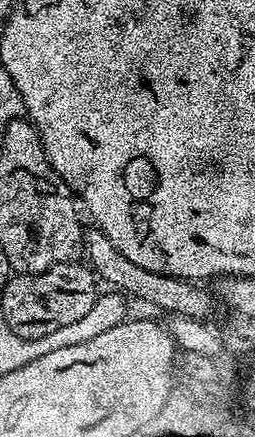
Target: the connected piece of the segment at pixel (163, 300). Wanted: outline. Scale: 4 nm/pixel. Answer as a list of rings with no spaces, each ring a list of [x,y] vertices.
[[[91,228],[91,230],[85,231],[84,254],[85,250],[87,256],[90,257],[89,265],[103,283],[105,283],[104,281],[111,282],[114,285],[111,287],[130,296],[135,294],[136,297],[143,298],[144,301],[151,302],[152,305],[159,306],[162,310],[174,312],[176,316],[206,320],[213,315],[210,313],[214,310],[214,298],[208,291],[198,287],[201,285],[185,278],[173,278],[167,274],[148,272],[144,268],[132,264],[132,260],[128,260],[128,256],[124,256],[120,252],[120,248],[116,248],[116,244],[112,244],[112,240],[108,240],[108,236],[103,230]]]

